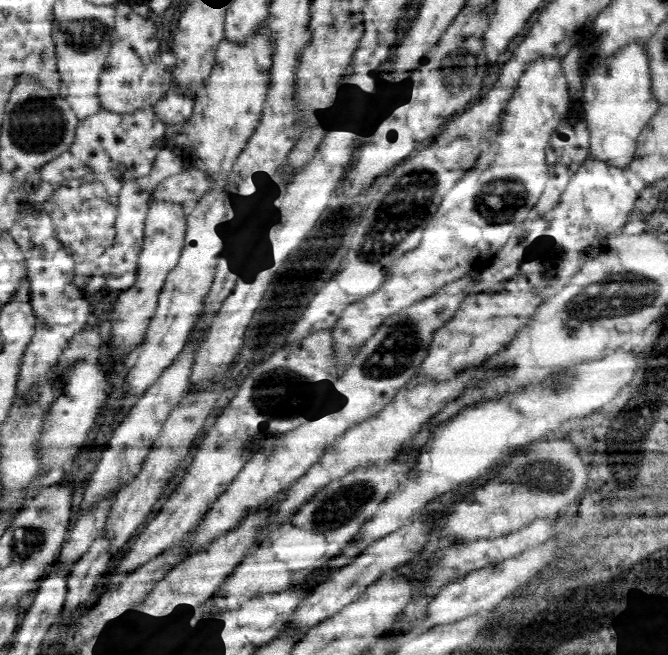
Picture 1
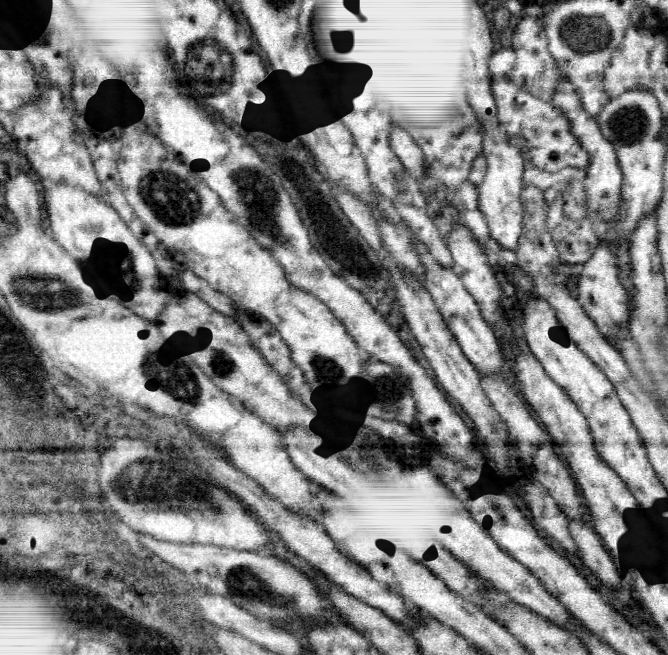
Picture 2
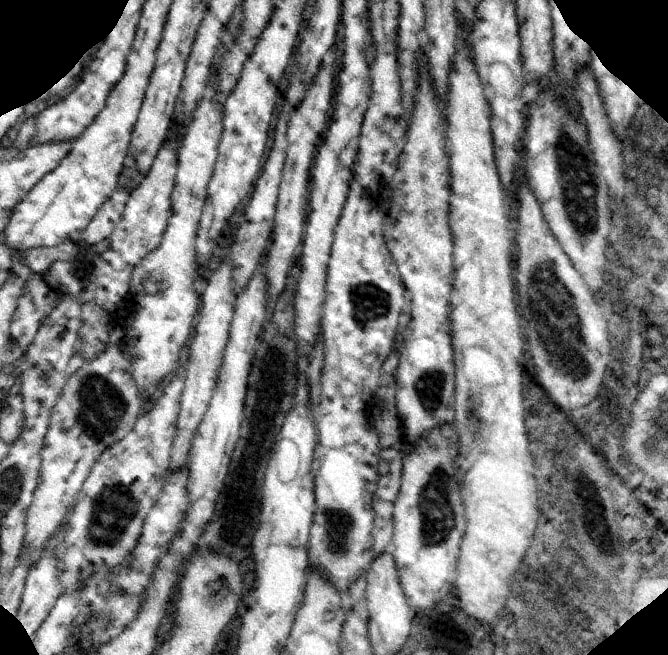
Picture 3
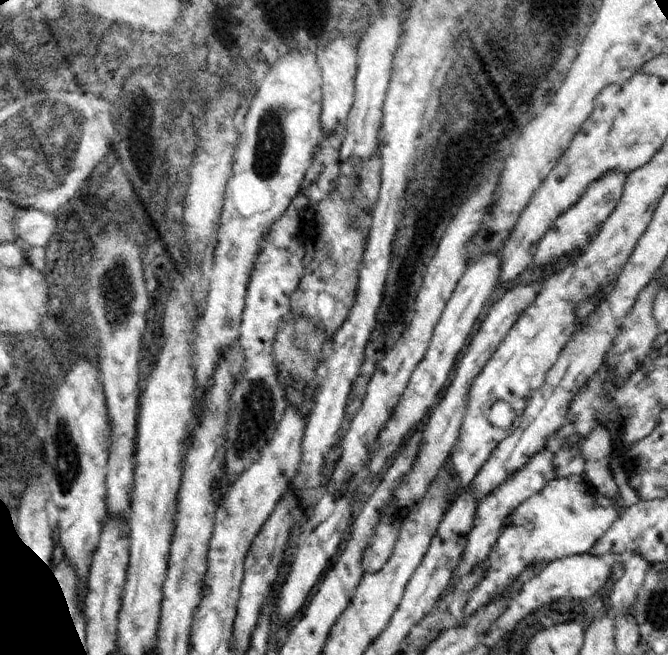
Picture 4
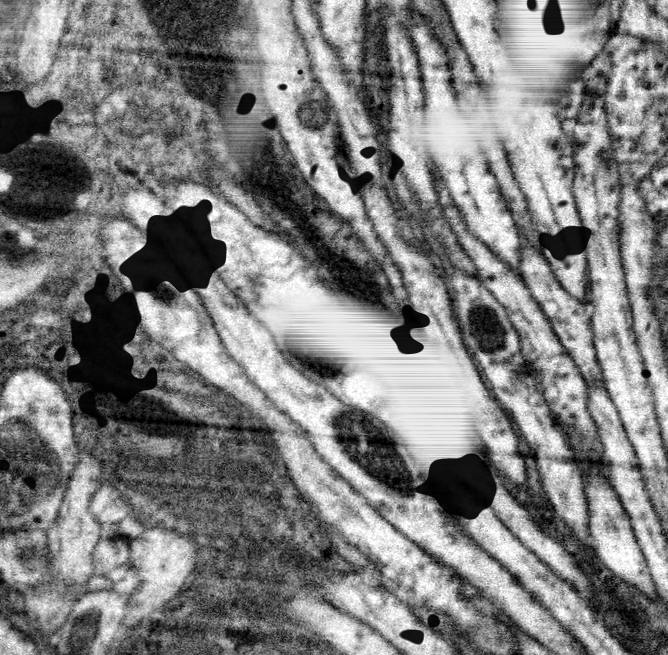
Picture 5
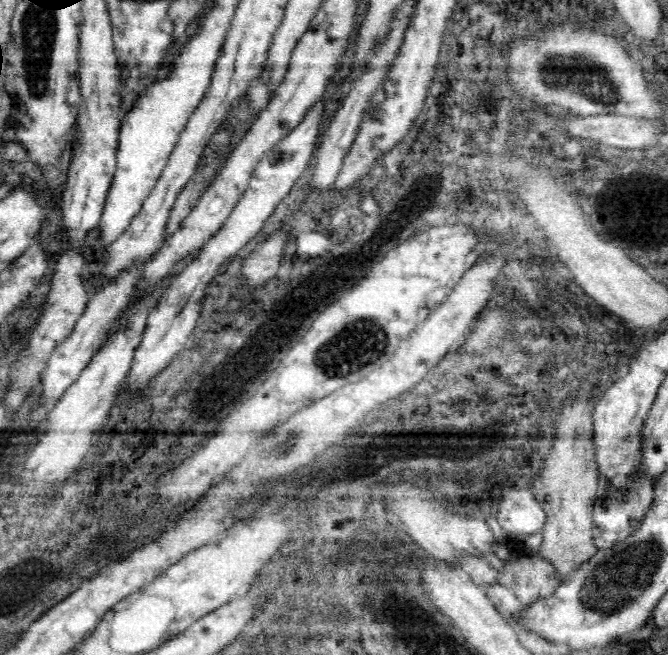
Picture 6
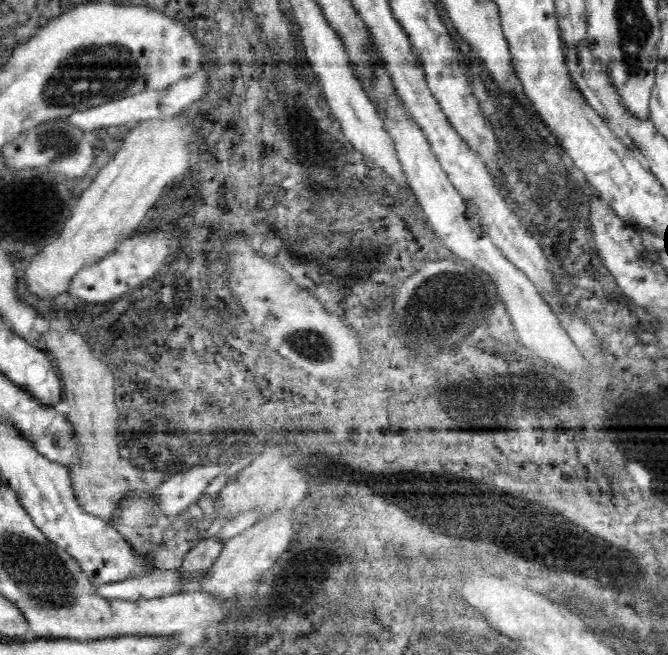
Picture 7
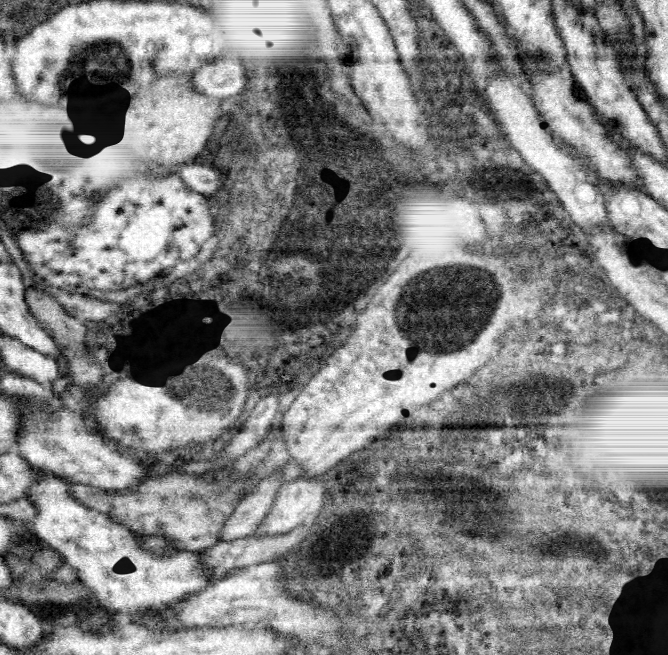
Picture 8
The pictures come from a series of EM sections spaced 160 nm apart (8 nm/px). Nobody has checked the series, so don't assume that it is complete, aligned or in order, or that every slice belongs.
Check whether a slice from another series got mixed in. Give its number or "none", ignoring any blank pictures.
none

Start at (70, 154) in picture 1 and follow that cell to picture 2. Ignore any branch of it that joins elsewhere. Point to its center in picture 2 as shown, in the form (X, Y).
(551, 145)

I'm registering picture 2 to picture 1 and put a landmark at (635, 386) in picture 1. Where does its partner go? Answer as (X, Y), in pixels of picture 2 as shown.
(32, 386)

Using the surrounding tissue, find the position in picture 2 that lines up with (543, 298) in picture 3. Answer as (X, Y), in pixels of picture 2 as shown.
(220, 505)

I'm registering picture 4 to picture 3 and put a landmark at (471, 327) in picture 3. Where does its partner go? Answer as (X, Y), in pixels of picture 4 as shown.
(200, 296)

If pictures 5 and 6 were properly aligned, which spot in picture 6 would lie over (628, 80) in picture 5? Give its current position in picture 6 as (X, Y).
(66, 51)

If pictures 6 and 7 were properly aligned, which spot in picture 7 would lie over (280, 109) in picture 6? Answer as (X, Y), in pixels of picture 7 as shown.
(387, 109)

